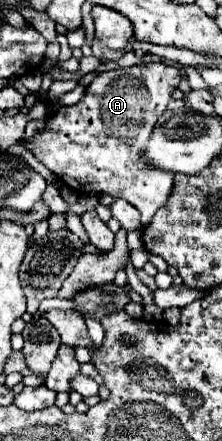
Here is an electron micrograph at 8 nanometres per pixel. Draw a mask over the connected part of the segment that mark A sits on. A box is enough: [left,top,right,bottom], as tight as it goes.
[27,63,179,227]

